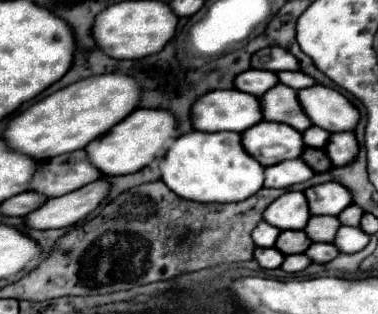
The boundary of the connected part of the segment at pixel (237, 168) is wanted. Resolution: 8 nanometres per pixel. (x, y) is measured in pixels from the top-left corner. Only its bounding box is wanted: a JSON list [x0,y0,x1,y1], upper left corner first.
[159,132,263,202]

